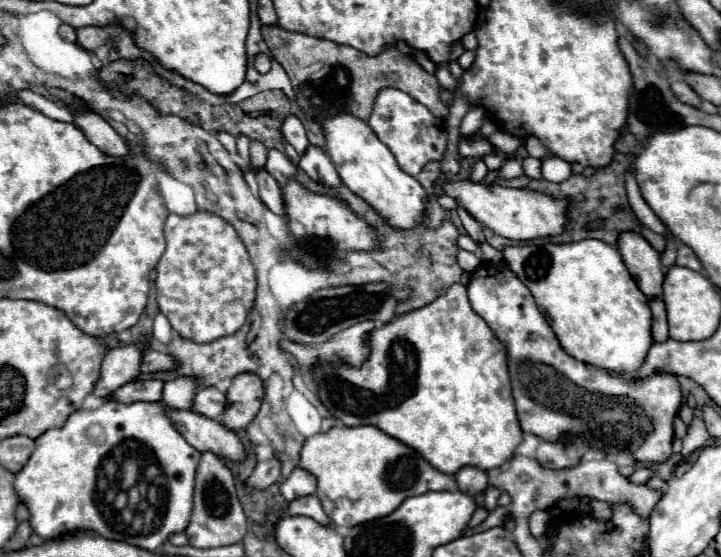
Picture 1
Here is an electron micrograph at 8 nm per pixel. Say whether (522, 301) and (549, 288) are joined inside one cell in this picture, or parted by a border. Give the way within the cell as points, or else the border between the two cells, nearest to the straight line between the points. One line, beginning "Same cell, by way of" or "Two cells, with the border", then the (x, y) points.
Two cells, with the border (503, 262), (528, 287), (529, 292), (534, 297), (537, 308), (546, 316), (560, 344)

